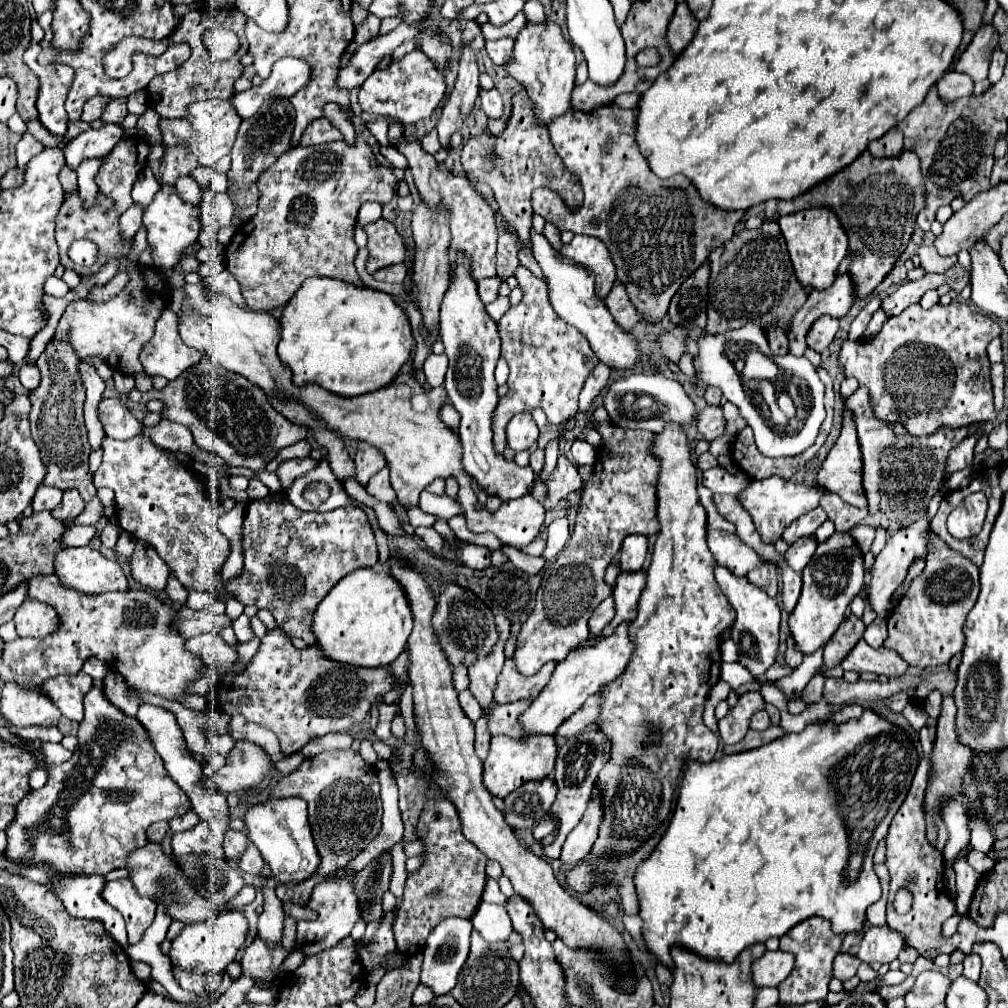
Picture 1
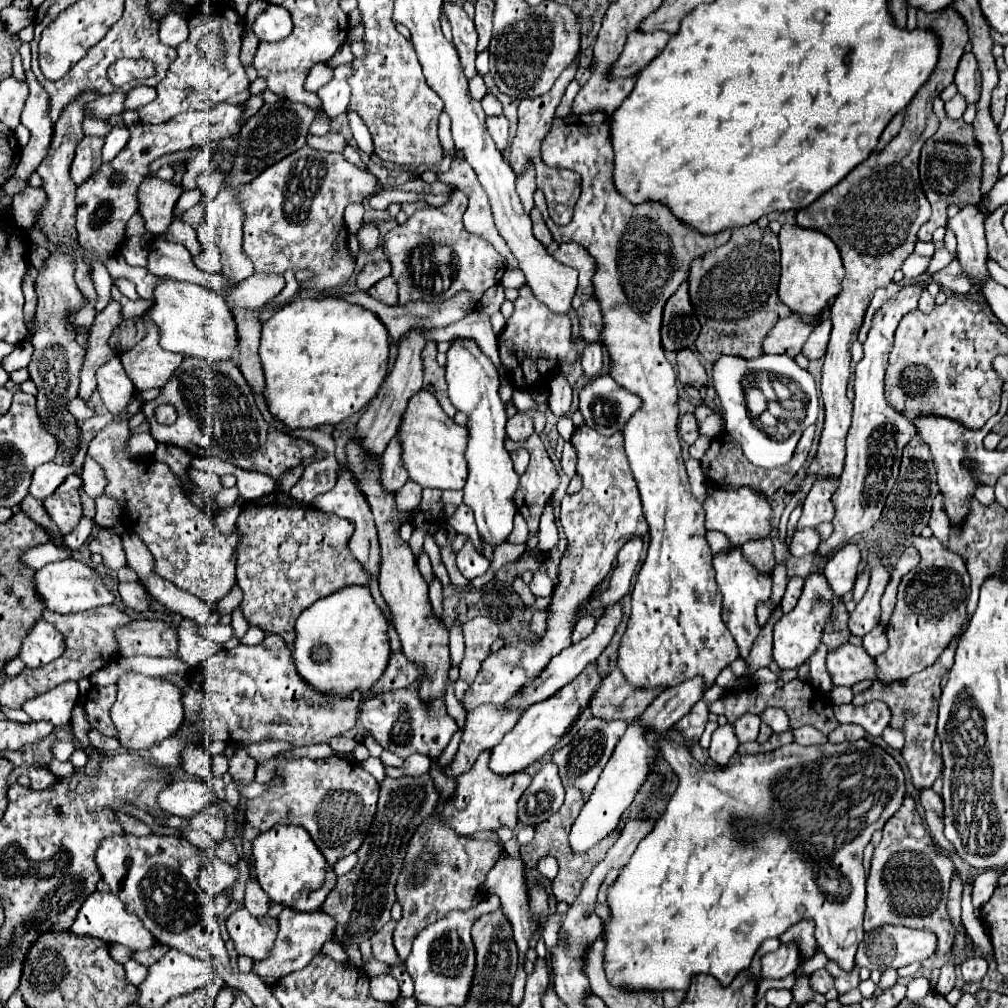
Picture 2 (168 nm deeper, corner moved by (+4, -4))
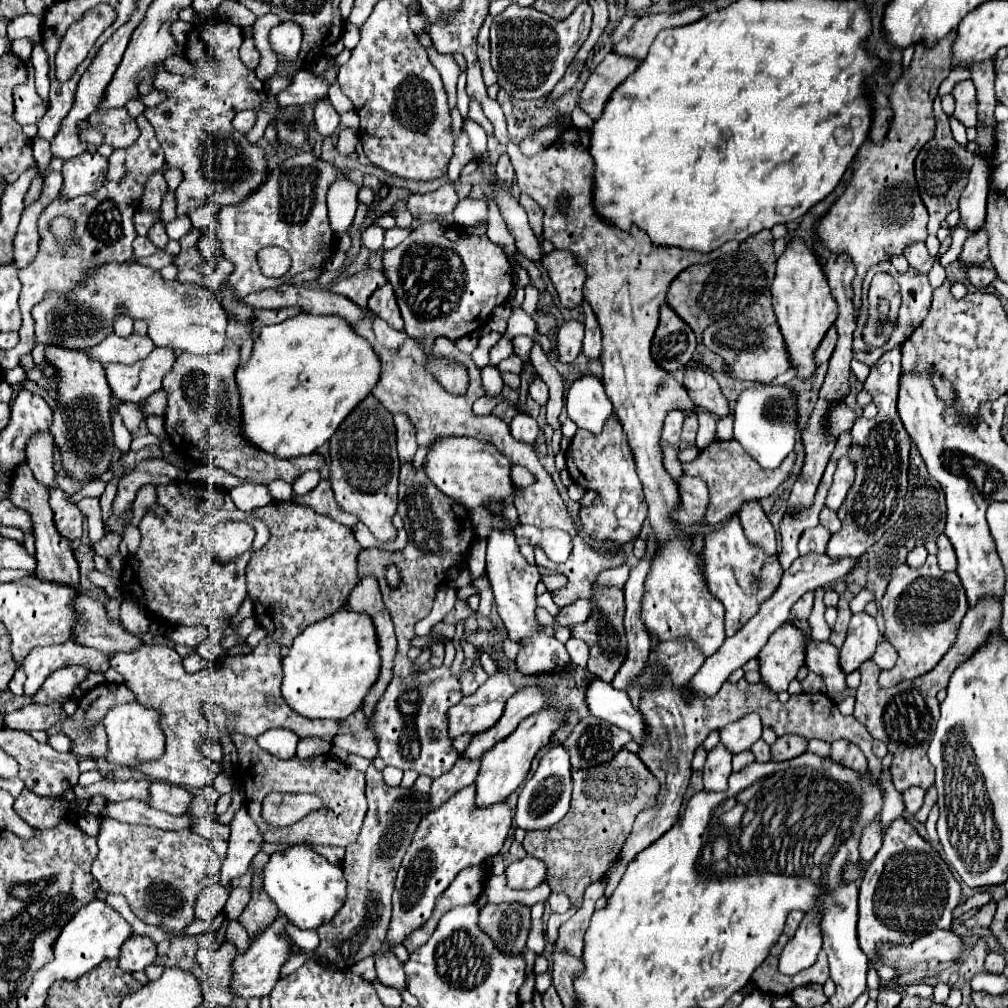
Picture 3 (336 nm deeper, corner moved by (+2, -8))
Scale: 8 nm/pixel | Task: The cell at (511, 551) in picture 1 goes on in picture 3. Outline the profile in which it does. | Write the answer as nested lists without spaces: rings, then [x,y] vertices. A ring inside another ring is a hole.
[[[546,591],[546,593],[538,595],[538,597],[536,597],[536,603],[538,603],[540,607],[548,609],[548,611],[550,611],[550,615],[556,615],[556,609],[558,609],[558,605],[554,603],[554,599],[552,599],[552,593],[550,593],[550,591]]]

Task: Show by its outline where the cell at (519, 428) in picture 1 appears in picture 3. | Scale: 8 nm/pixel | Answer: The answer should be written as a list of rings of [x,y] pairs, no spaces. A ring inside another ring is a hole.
[[[518,413],[512,423],[510,423],[510,431],[512,431],[512,437],[516,441],[522,441],[522,443],[534,443],[536,437],[538,437],[538,423],[534,417],[526,415],[526,413]]]

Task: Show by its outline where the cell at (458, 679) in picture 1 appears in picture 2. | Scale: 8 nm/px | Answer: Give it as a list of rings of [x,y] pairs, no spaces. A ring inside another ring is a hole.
[[[454,625],[450,629],[449,650],[452,665],[459,666],[465,650],[464,636],[460,625]]]

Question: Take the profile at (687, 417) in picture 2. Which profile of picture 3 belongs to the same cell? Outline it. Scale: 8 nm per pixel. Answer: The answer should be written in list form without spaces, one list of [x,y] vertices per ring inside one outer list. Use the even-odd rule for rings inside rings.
[[[682,411],[668,413],[668,417],[664,421],[664,429],[662,429],[662,441],[678,445],[680,443],[680,433],[682,433],[684,419],[686,419],[686,413],[682,413]]]

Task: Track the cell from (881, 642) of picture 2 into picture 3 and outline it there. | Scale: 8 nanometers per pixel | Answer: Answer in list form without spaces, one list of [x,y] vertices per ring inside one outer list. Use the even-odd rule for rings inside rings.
[[[880,641],[872,659],[880,665],[880,669],[890,669],[896,663],[896,649],[892,649],[890,641]]]

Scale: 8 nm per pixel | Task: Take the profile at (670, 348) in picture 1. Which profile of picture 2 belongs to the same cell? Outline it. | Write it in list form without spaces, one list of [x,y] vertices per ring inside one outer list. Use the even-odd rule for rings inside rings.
[[[684,349],[676,353],[676,363],[678,363],[678,379],[682,385],[690,385],[694,389],[702,389],[708,383],[708,375],[704,377],[704,367],[700,365],[696,353],[690,349]]]

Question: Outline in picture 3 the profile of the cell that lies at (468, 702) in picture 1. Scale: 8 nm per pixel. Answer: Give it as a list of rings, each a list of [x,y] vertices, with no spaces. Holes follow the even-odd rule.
[[[464,673],[460,677],[460,685],[462,685],[462,695],[472,695],[476,689],[478,689],[478,683],[474,681],[474,675],[472,673]]]

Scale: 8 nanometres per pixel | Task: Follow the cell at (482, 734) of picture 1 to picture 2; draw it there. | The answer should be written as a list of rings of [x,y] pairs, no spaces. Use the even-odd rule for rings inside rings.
[[[482,705],[468,713],[466,727],[460,739],[458,753],[452,765],[444,771],[446,777],[458,777],[474,765],[478,755],[486,749],[496,747],[502,737],[516,725],[522,711],[504,709],[502,705]]]

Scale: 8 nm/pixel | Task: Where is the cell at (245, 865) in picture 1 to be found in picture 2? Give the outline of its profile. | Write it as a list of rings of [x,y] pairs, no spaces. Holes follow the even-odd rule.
[[[226,839],[226,841],[220,841],[218,845],[214,845],[214,853],[216,853],[222,861],[226,861],[226,863],[230,863],[230,865],[236,865],[236,863],[240,861],[240,857],[238,857],[232,841],[228,841],[228,839]]]

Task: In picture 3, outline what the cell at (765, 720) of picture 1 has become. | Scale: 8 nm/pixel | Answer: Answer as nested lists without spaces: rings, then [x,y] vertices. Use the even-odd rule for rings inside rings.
[[[748,713],[736,719],[734,723],[726,725],[724,729],[720,729],[722,745],[734,755],[750,749],[752,743],[760,739],[760,735],[762,735],[762,721],[758,713]]]

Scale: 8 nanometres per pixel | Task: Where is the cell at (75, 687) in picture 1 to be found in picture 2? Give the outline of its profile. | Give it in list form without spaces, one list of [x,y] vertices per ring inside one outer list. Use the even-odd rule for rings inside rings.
[[[66,681],[22,705],[32,721],[50,721],[54,727],[70,723],[70,711],[78,699],[78,683]]]

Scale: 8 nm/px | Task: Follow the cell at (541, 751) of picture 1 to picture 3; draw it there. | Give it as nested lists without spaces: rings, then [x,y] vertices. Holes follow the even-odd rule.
[[[472,783],[428,813],[424,821],[420,821],[416,837],[412,839],[396,877],[396,889],[392,897],[394,911],[386,935],[388,943],[402,943],[412,929],[418,929],[432,915],[436,897],[450,885],[460,869],[484,863],[488,857],[500,853],[512,827],[512,807],[506,801],[478,807],[474,797],[476,785]]]

